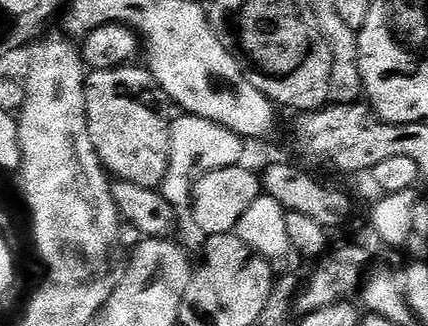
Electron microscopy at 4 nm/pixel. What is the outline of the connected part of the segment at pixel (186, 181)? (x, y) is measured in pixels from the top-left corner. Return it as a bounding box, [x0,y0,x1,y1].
[161,113,245,209]

